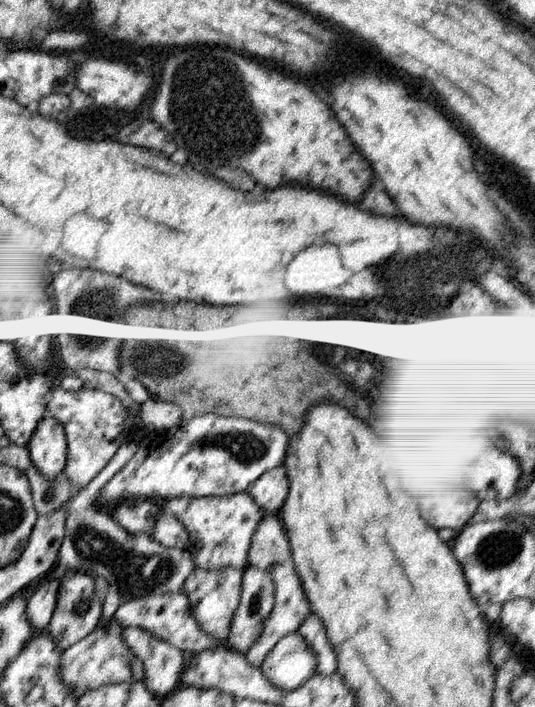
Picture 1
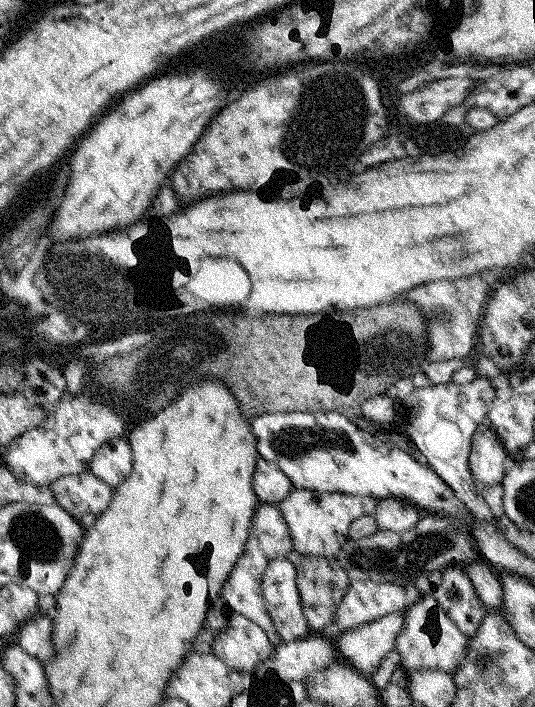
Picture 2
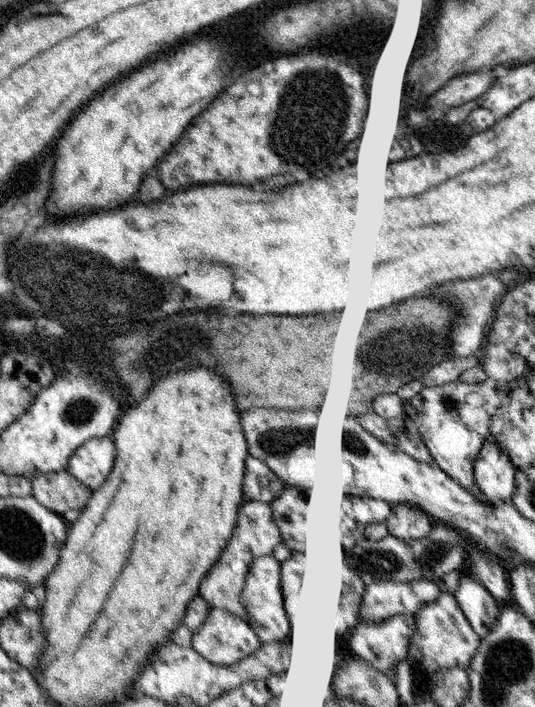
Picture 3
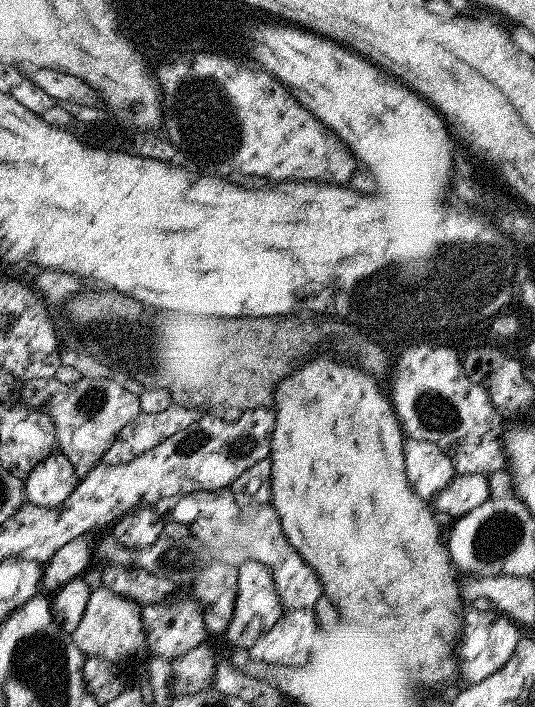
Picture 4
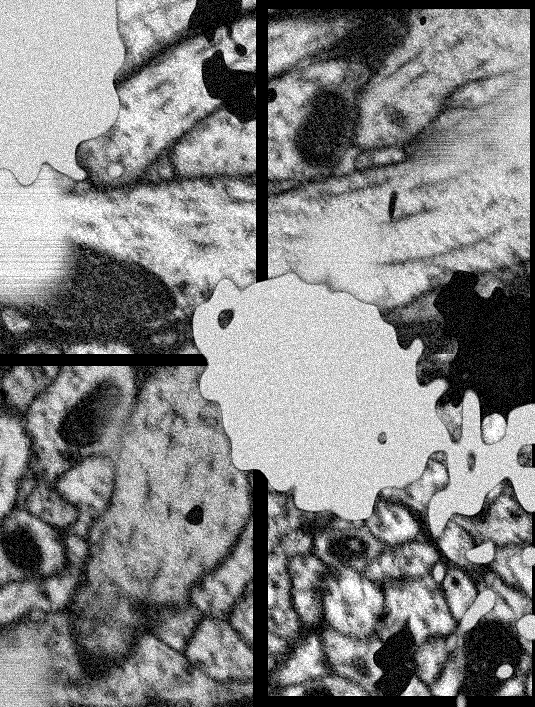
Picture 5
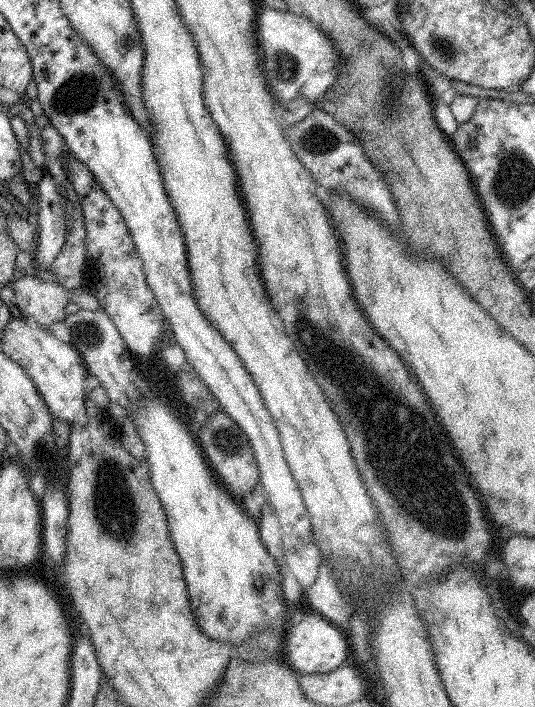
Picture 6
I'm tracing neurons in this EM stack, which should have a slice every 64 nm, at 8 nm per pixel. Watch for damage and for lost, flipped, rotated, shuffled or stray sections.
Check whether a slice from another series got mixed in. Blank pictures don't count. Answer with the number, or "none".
6

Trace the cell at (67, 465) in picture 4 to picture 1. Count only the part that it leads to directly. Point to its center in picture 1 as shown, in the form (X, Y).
(48, 449)

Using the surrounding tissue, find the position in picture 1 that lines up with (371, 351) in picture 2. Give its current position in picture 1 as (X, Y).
(163, 354)

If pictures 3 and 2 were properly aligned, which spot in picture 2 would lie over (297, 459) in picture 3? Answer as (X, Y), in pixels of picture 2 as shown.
(311, 461)

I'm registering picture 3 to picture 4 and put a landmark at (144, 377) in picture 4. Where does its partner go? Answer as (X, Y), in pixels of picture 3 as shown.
(398, 378)

